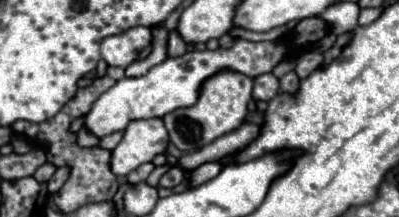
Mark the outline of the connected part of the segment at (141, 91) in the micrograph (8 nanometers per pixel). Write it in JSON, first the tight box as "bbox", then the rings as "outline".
{"bbox":[85,16,329,138],"outline":[[[315,16],[315,18],[305,18],[297,22],[293,28],[291,38],[287,40],[273,40],[273,42],[249,42],[243,38],[237,38],[231,48],[217,48],[217,50],[191,50],[185,52],[183,56],[177,58],[167,58],[165,62],[153,66],[145,76],[139,78],[121,78],[115,82],[113,88],[103,92],[95,102],[91,112],[85,116],[85,126],[99,138],[125,130],[131,120],[139,118],[163,118],[165,114],[177,110],[177,108],[187,108],[193,106],[199,100],[199,90],[207,78],[221,70],[233,70],[241,72],[249,78],[255,78],[259,74],[271,72],[281,60],[289,58],[297,46],[299,52],[307,50],[307,46],[317,44],[321,38],[325,38],[329,32],[329,24]]]}

